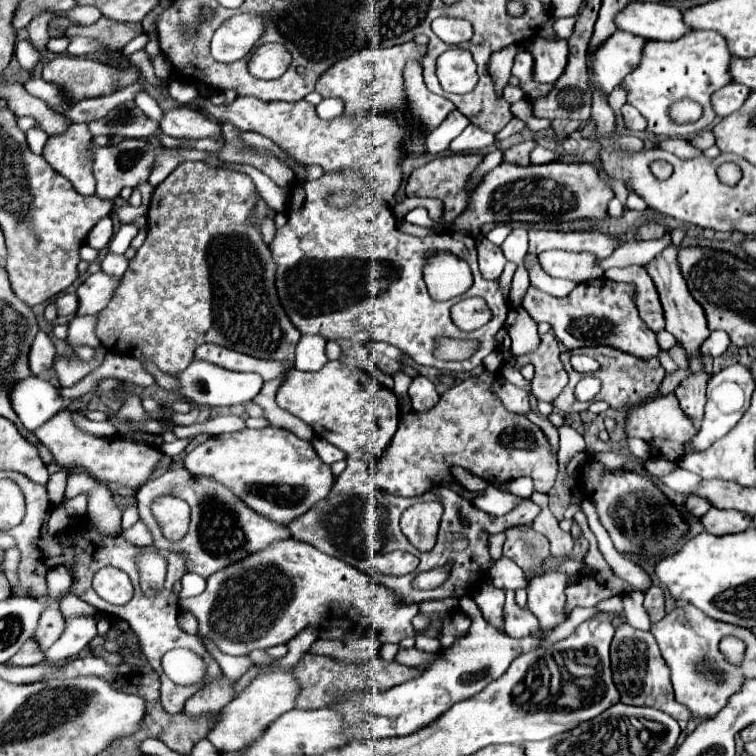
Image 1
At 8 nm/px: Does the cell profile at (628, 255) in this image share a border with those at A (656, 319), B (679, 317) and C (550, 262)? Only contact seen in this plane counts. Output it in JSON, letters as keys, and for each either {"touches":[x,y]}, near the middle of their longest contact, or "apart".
{"A":{"touches":[625,266]},"B":{"touches":[657,253]},"C":{"touches":[599,265]}}

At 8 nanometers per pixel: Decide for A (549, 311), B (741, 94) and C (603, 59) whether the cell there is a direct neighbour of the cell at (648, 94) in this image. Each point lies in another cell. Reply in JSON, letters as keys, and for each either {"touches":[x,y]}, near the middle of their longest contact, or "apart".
{"A":"apart","B":{"touches":[711,99]},"C":{"touches":[637,65]}}

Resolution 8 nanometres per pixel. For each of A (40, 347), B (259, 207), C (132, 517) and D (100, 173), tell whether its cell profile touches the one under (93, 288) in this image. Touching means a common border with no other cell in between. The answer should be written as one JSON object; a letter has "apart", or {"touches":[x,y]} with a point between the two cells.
{"A":"apart","B":{"touches":[111,297]},"C":"apart","D":"apart"}

